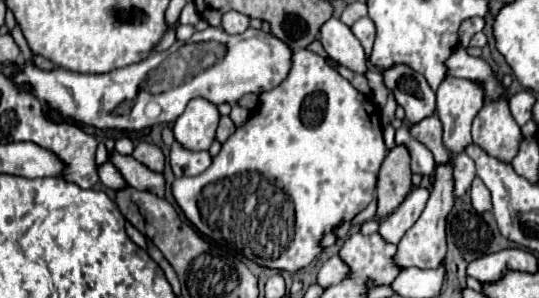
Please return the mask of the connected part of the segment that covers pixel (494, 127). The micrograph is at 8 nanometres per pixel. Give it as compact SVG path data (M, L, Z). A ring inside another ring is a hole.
M507 100L485 102L473 120L473 142L487 154L511 162L517 154L521 128L507 110Z

